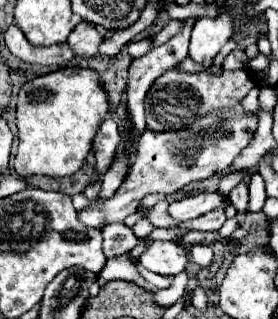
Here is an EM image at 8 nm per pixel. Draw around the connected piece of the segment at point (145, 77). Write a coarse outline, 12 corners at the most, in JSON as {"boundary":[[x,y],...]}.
{"boundary":[[197,16],[131,62],[125,86],[131,134],[141,136],[151,84],[187,58]]}

